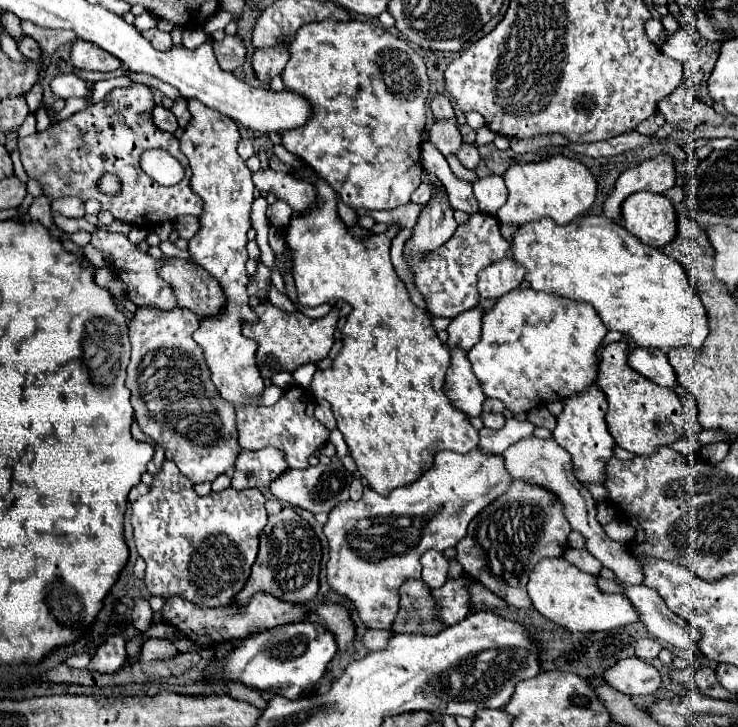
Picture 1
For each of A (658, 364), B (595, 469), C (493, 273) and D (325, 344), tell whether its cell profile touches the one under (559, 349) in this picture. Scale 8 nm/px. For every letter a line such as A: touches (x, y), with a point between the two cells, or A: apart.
A: apart
B: touches (580, 391)
C: touches (509, 292)
D: apart

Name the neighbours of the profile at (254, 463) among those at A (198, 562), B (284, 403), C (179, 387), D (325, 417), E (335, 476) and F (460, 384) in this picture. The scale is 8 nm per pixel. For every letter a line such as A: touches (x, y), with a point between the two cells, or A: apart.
A: touches (246, 488)
B: touches (273, 447)
C: touches (235, 458)
D: apart
E: touches (276, 477)
F: apart

